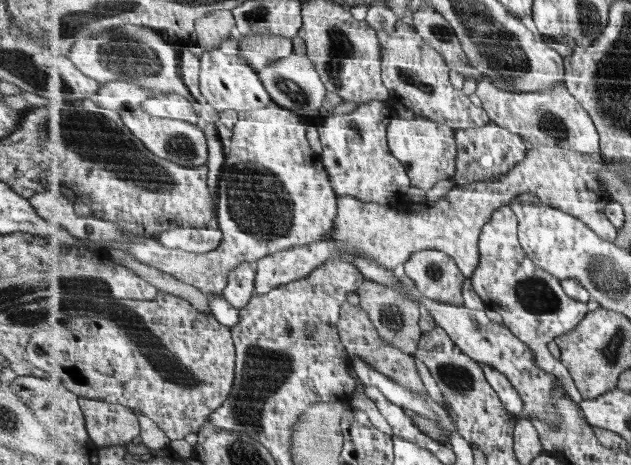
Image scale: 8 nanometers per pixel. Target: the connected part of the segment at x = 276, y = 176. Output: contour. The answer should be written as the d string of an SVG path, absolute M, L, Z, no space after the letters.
M276 102L262 109L240 112L233 128L230 153L226 156L226 164L220 175L220 189L216 199L219 229L224 232L221 244L208 253L186 252L183 249L172 249L162 245L156 238L146 239L144 236L129 235L131 243L125 242L124 233L116 223L104 223L96 217L84 219L84 239L104 241L116 248L127 251L142 263L157 267L160 271L170 273L179 280L198 286L208 297L220 294L230 281L230 271L245 261L254 263L273 253L284 251L299 245L308 245L320 240L327 240L334 233L336 216L338 215L339 195L334 191L330 176L324 166L320 154L314 152L307 138L308 128L305 121L293 111Z

